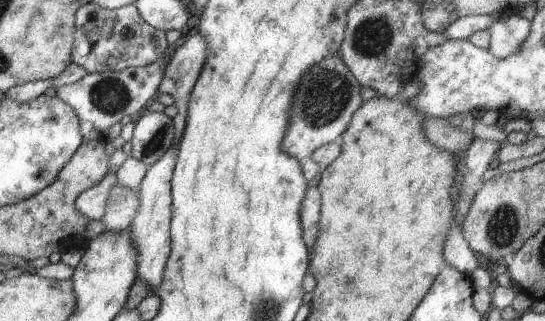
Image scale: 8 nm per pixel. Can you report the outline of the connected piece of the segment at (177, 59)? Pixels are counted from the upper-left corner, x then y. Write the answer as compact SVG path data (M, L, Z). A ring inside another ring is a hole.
M198 32L188 36L169 58L163 72L159 93L165 92L175 98L177 114L174 123L173 145L179 144L186 125L189 98L200 76L207 55L207 42Z

